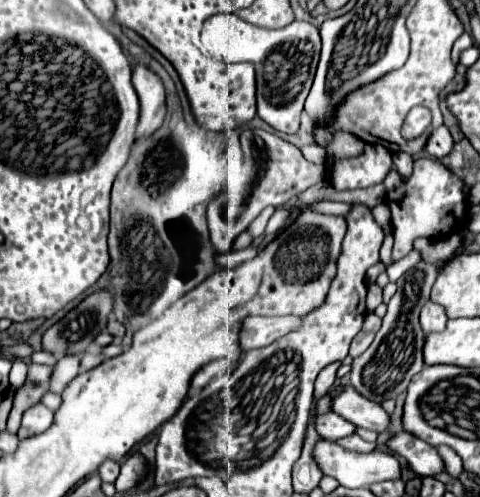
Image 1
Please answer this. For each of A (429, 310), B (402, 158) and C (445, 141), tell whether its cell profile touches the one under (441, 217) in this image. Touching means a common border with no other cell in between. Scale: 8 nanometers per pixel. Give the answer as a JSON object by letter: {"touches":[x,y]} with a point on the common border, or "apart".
{"A":"apart","B":{"touches":[411,170]},"C":{"touches":[432,157]}}

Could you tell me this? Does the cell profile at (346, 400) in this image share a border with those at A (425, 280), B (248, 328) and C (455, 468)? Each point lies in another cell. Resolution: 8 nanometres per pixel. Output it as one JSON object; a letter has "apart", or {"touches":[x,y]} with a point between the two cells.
{"A":{"touches":[361,394]},"B":"apart","C":"apart"}

